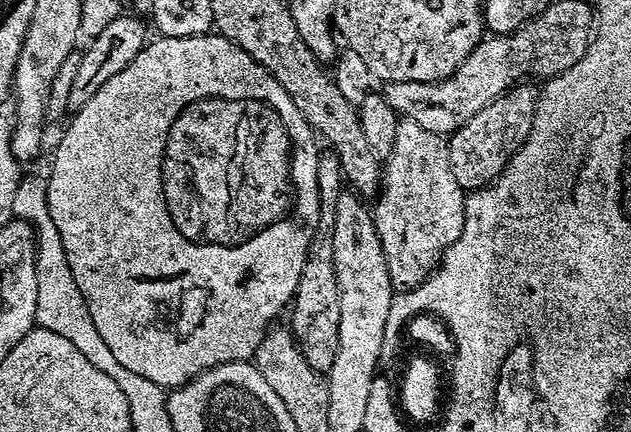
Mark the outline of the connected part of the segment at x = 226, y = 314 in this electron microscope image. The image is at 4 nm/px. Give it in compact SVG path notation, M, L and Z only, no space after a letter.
M217 32L209 34L197 34L187 38L163 38L161 36L147 41L142 51L138 53L124 68L124 72L116 72L88 104L84 104L78 110L73 111L69 119L70 127L62 134L58 147L54 150L54 163L50 166L50 174L46 178L46 199L48 200L48 212L52 212L52 220L56 223L56 232L60 232L60 241L64 244L64 252L68 256L68 268L72 268L72 276L76 279L76 288L80 288L80 296L84 296L84 304L88 304L88 312L92 316L92 324L96 324L96 332L100 332L104 344L108 344L110 351L116 355L116 360L128 368L128 372L136 372L136 376L144 376L144 380L152 380L152 384L160 384L163 388L183 386L191 378L204 371L210 370L213 366L228 364L229 362L244 362L253 359L256 348L271 329L274 317L282 309L289 307L294 300L296 284L300 284L300 272L304 272L304 260L308 256L308 244L312 244L312 236L318 227L319 196L318 185L316 184L316 168L318 167L318 155L320 153L319 143L316 141L314 129L304 120L300 108L292 104L292 96L284 92L284 88L274 79L271 74L262 67L244 48L232 44L232 40L223 38Z

